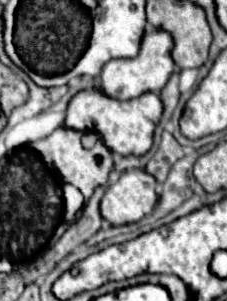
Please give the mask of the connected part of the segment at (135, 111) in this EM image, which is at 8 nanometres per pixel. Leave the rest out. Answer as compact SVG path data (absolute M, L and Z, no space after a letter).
M100 88L82 90L68 104L66 126L74 130L82 130L82 132L88 132L88 130L96 132L112 152L118 152L124 156L128 154L140 156L152 148L154 128L160 122L162 112L164 112L164 104L160 96L154 92L146 92L138 98L122 102L122 100L114 100L108 94L100 92Z

